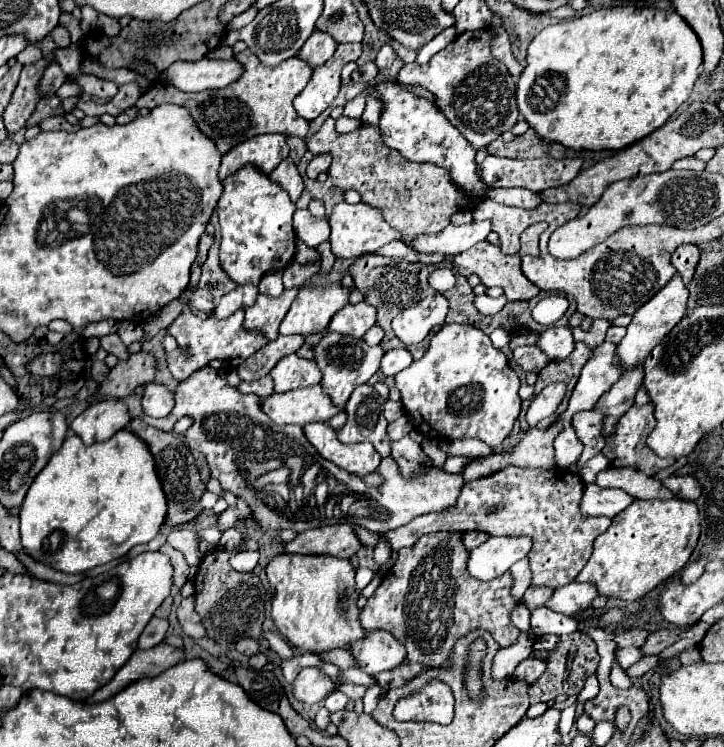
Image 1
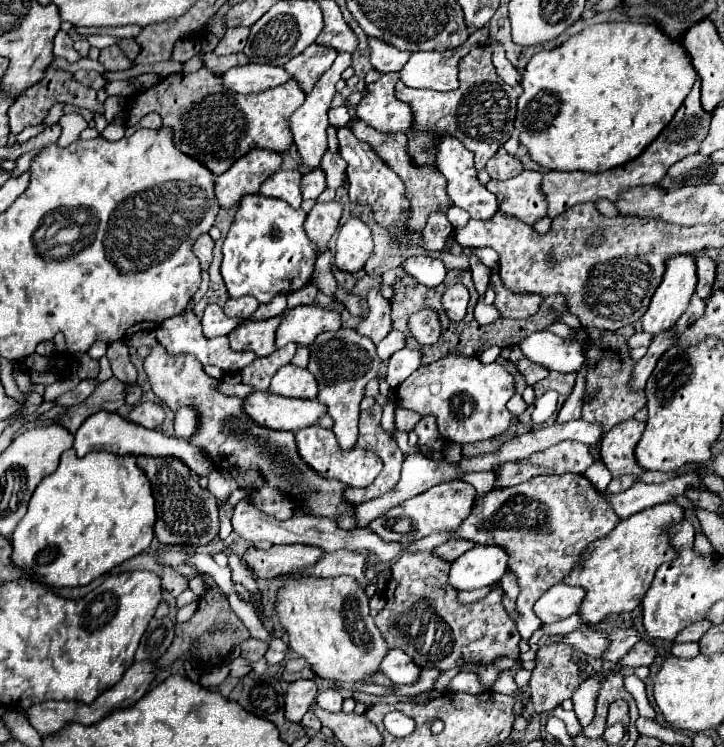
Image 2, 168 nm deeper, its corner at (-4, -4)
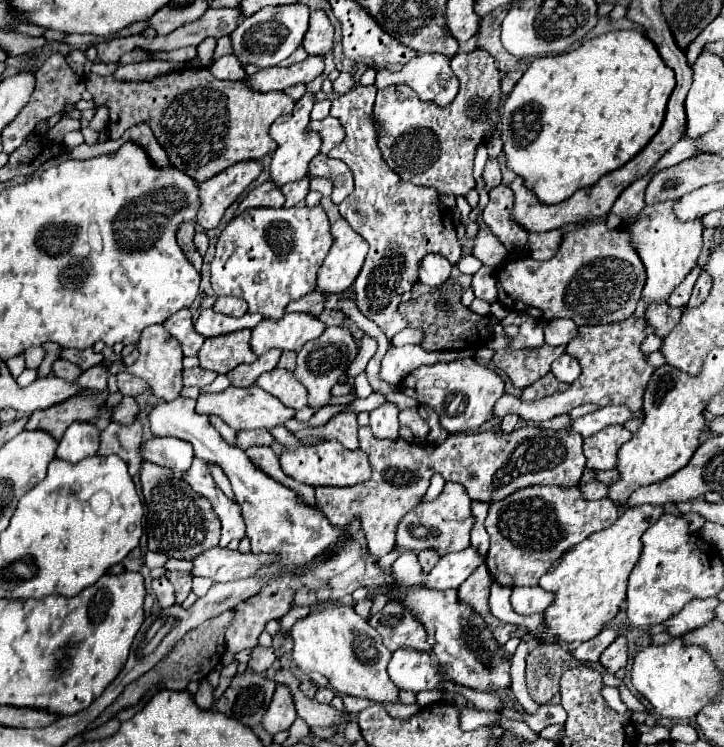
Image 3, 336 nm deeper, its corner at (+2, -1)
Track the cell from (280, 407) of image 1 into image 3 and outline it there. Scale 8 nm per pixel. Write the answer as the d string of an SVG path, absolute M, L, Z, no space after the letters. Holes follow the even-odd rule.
M228 386L220 394L198 396L198 408L196 410L200 414L216 414L216 416L220 416L236 432L240 432L240 430L256 430L256 428L272 430L274 426L282 426L284 422L292 420L294 414L296 414L294 410L288 410L288 406L282 406L282 402L278 402L278 398L266 394L266 390L262 390L258 386L250 386L250 388Z

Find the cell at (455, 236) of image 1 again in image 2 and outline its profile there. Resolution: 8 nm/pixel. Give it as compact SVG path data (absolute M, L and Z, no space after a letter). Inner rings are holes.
M350 217L336 239L336 255L332 267L344 273L358 273L364 269L368 255L372 253L372 233L360 219Z

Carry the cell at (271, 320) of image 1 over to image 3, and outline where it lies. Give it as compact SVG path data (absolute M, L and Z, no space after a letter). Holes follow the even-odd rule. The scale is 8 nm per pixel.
M238 330L216 338L206 338L204 346L198 352L200 366L204 370L214 370L218 374L226 374L238 364L250 364L258 356L250 346L252 330Z

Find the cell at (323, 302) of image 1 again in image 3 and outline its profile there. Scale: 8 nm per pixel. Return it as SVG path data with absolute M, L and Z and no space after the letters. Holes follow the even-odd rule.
M284 314L278 322L262 320L252 330L250 346L260 356L272 348L300 350L308 340L318 338L326 324L312 314Z

